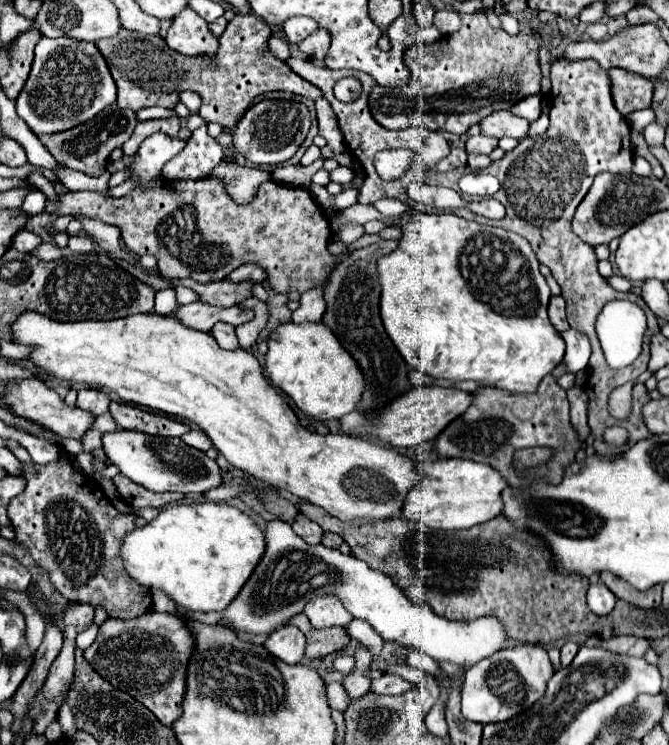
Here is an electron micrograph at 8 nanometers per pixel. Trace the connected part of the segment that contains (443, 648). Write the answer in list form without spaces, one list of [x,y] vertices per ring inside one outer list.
[[[279,519],[267,523],[265,539],[267,551],[257,565],[257,571],[253,571],[249,583],[241,589],[241,595],[237,595],[237,599],[225,611],[195,613],[187,611],[185,607],[177,607],[177,611],[199,623],[219,625],[221,619],[225,619],[235,629],[247,633],[271,633],[273,629],[285,625],[289,617],[301,613],[309,599],[333,593],[355,619],[367,621],[385,641],[417,649],[437,663],[453,663],[463,669],[491,657],[493,653],[501,651],[507,641],[511,641],[505,625],[499,619],[481,617],[465,623],[439,617],[427,603],[413,605],[391,581],[391,577],[371,569],[353,555],[343,555],[337,549],[327,549],[325,545],[313,547],[305,543],[287,523],[281,523]]]

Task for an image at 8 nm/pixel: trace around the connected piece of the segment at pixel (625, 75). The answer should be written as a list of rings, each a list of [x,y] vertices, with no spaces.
[[[609,69],[611,81],[611,97],[617,111],[625,117],[631,111],[651,107],[653,97],[653,83],[637,73],[625,69]]]

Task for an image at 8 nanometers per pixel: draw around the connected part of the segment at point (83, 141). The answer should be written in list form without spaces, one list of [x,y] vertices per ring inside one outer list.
[[[117,105],[105,107],[99,115],[89,119],[87,123],[81,123],[69,131],[51,133],[51,135],[39,135],[41,143],[47,147],[47,151],[65,167],[81,171],[85,175],[101,175],[107,165],[107,157],[115,147],[121,147],[133,133],[133,127],[137,125],[135,113],[129,109],[121,109]]]

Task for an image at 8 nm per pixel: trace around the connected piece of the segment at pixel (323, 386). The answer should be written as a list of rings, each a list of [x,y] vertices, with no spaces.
[[[283,323],[273,331],[267,345],[265,365],[269,381],[287,393],[305,415],[319,421],[337,421],[361,401],[365,377],[357,361],[323,323]]]

